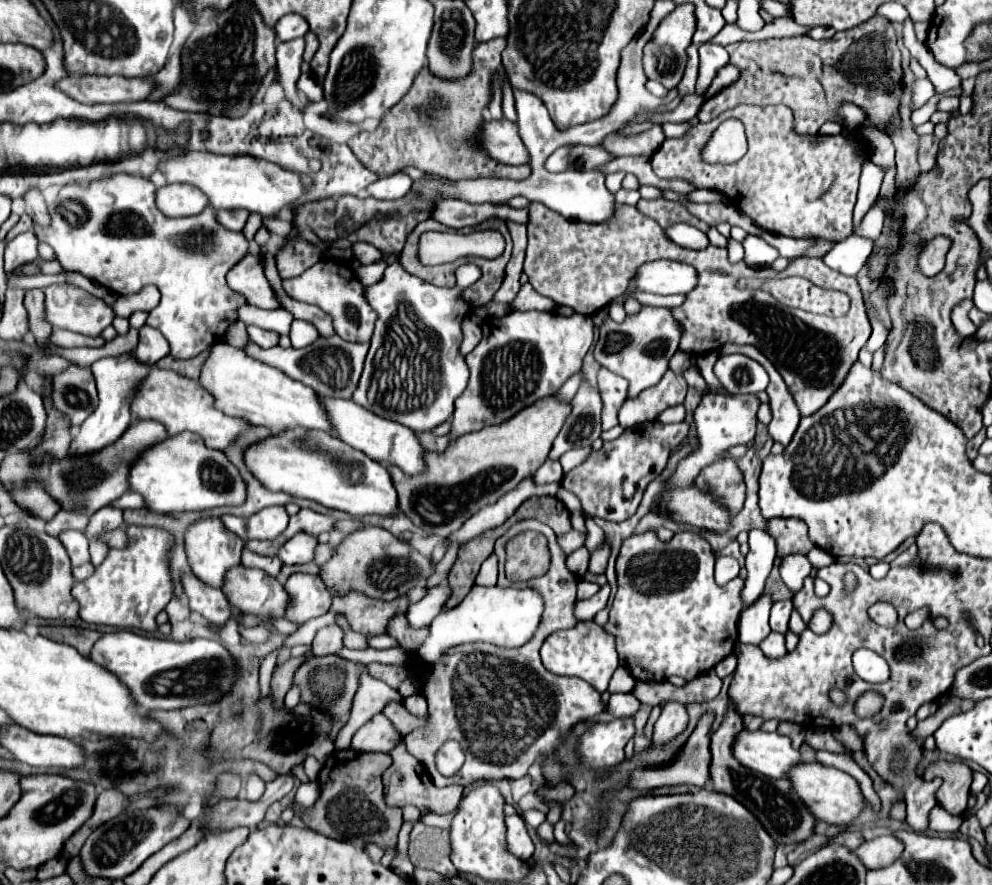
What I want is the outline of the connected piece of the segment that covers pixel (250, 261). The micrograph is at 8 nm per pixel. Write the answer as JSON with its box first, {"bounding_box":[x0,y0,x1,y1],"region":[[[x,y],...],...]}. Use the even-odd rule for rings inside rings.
{"bounding_box":[227,251,281,309],"region":[[[251,251],[241,263],[237,263],[229,275],[227,275],[229,287],[243,293],[245,299],[261,309],[281,309],[281,301],[277,299],[277,293],[273,287],[269,287],[269,281],[265,277],[265,267],[261,263],[261,255],[257,251]]]}

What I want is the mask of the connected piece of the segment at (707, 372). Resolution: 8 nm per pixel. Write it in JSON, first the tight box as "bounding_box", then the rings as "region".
{"bounding_box":[696,351,724,390],"region":[[[709,351],[706,353],[702,353],[697,355],[696,365],[699,368],[699,371],[704,378],[708,388],[720,389],[724,390],[723,385],[719,382],[715,374],[713,373],[713,367],[716,363],[717,356],[719,356],[718,351]]]}

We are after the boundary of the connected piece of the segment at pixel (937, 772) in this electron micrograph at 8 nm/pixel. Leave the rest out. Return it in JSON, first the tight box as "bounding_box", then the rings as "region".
{"bounding_box":[925,761,971,815],"region":[[[935,761],[931,763],[925,773],[925,777],[941,777],[943,785],[937,791],[937,803],[949,811],[951,815],[963,815],[967,809],[969,799],[969,787],[971,787],[971,769],[965,763],[951,763],[951,761]]]}

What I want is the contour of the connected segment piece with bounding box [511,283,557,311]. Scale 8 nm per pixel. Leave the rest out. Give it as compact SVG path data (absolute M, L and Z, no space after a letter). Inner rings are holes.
M525 283L525 285L521 285L521 289L519 289L517 297L513 299L511 307L517 309L517 311L531 311L531 309L537 309L537 311L551 311L551 309L555 309L557 305L555 305L551 299L539 295L529 283Z

